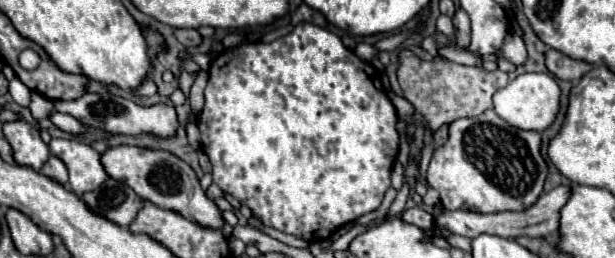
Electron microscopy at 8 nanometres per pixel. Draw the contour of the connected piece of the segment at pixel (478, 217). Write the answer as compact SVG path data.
M557 186L551 192L543 194L531 208L527 208L523 212L479 214L479 212L471 212L471 210L455 210L455 212L445 210L441 216L435 218L435 224L439 228L449 228L453 234L467 236L467 238L477 238L479 234L493 234L493 236L501 236L501 238L517 238L517 236L547 238L547 236L553 236L557 232L559 210L567 204L569 196L571 196L571 186Z

